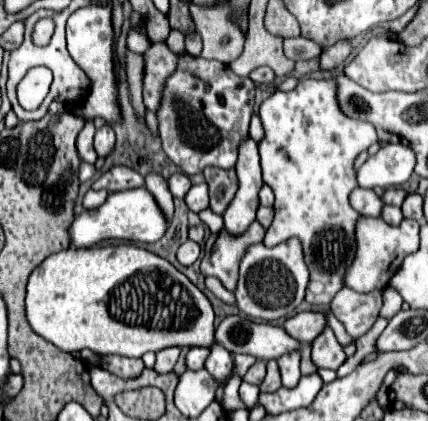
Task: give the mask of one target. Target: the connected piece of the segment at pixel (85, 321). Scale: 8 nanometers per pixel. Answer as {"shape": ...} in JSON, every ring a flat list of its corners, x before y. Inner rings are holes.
{"shape":[[118,244,118,246,104,246,104,248,82,248,82,250,68,248,68,250,62,250,62,252,48,256,28,278,28,284,26,284,26,318,28,318,30,328,38,336,44,336,44,340,52,342,54,346,58,346,64,352,88,348,96,354,120,354,120,356,128,356,128,358,140,358,146,352,158,352,158,350,168,348,168,346,192,348,192,346,210,346,214,342,214,310,212,310,210,300,184,274,180,274,180,270,176,270,168,260,164,260,164,258,144,250,144,248,132,246,132,244]]}

